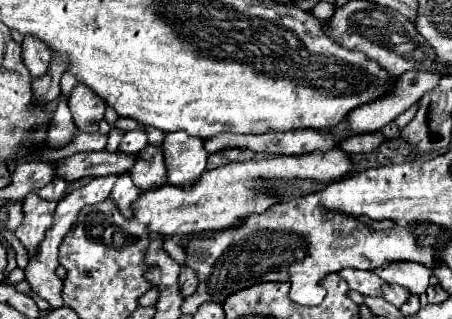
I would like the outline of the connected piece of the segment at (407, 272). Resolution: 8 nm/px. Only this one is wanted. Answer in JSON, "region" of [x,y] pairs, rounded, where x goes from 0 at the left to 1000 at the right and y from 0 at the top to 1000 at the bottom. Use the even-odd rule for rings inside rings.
{"region":[[[869,824],[869,837],[843,837],[843,850],[825,850],[843,862],[856,887],[878,887],[900,900],[909,918],[931,925],[949,900],[949,875],[958,850],[949,837],[931,837],[927,824]]]}

